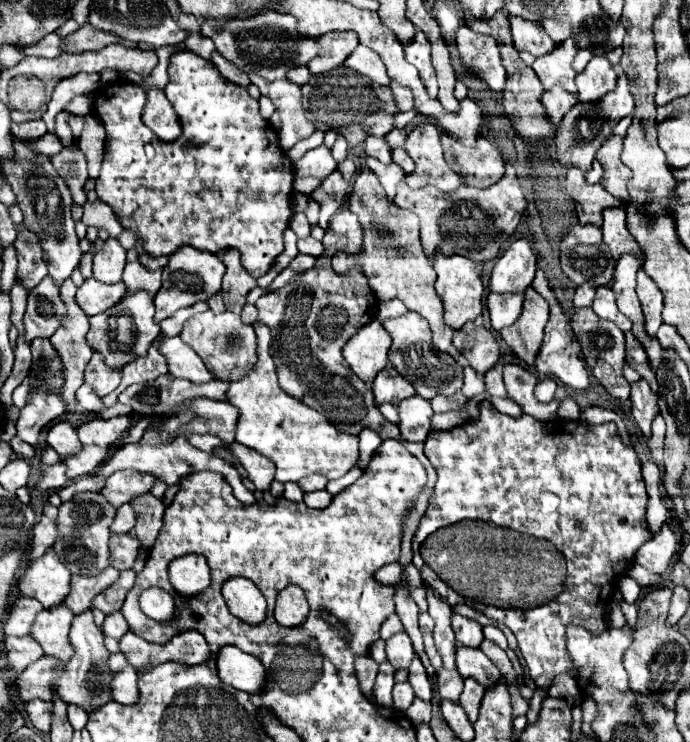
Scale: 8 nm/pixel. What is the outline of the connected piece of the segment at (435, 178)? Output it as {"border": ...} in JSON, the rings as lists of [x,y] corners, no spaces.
{"border":[[[420,124],[406,136],[404,150],[414,160],[416,168],[406,176],[406,184],[416,190],[424,186],[436,186],[442,192],[454,192],[462,186],[456,172],[450,170],[442,156],[440,130],[434,124]]]}

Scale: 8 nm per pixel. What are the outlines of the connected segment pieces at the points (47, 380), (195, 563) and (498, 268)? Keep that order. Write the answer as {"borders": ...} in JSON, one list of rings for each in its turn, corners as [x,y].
{"borders":[[[[36,338],[30,348],[32,348],[32,356],[34,356],[32,370],[30,370],[30,396],[28,396],[26,406],[20,410],[20,418],[18,418],[16,426],[18,426],[18,438],[36,446],[40,430],[66,412],[64,400],[60,400],[60,388],[64,386],[64,372],[60,372],[60,368],[64,368],[64,364],[60,364],[60,356],[52,348],[50,340]]],[[[182,556],[169,564],[169,580],[184,596],[200,594],[210,584],[210,568],[202,556]]],[[[516,240],[504,256],[496,260],[490,278],[492,292],[524,292],[536,272],[536,254],[532,252],[528,240]]]]}

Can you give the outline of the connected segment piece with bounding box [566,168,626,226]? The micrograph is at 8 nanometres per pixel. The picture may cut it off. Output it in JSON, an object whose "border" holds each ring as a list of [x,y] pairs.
{"border":[[[568,168],[566,192],[574,202],[576,214],[582,224],[602,224],[602,212],[606,208],[624,208],[626,204],[618,198],[612,198],[600,184],[588,184],[584,172],[578,168]]]}

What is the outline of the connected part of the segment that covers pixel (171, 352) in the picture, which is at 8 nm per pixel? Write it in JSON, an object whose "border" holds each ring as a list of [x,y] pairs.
{"border":[[[180,336],[174,338],[164,338],[158,346],[160,354],[166,356],[168,362],[168,372],[176,378],[186,378],[194,384],[200,382],[208,382],[214,376],[206,370],[204,362],[200,360],[200,356],[196,356],[196,352],[192,352],[192,348],[188,344],[184,344],[180,340]]]}

